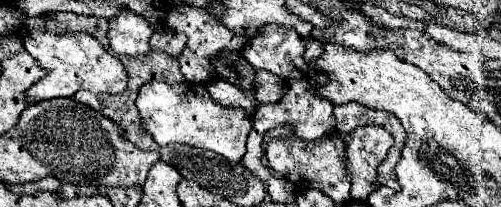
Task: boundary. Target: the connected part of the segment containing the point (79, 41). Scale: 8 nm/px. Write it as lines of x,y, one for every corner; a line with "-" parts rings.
30,16
26,18
26,24
22,26
24,32
24,46
26,50
38,60
38,64
48,72
46,78
42,78
40,82
36,82
30,90
28,90
28,100
32,104
42,102
42,100
50,100
50,98
74,98
74,94
78,90
88,90
94,94
122,94
126,90
126,70
124,64
120,62
120,58
116,58
114,54
110,54
108,50
104,50
104,46
92,38
92,34
88,32
64,32
64,34
56,34
50,32
44,26
44,16

